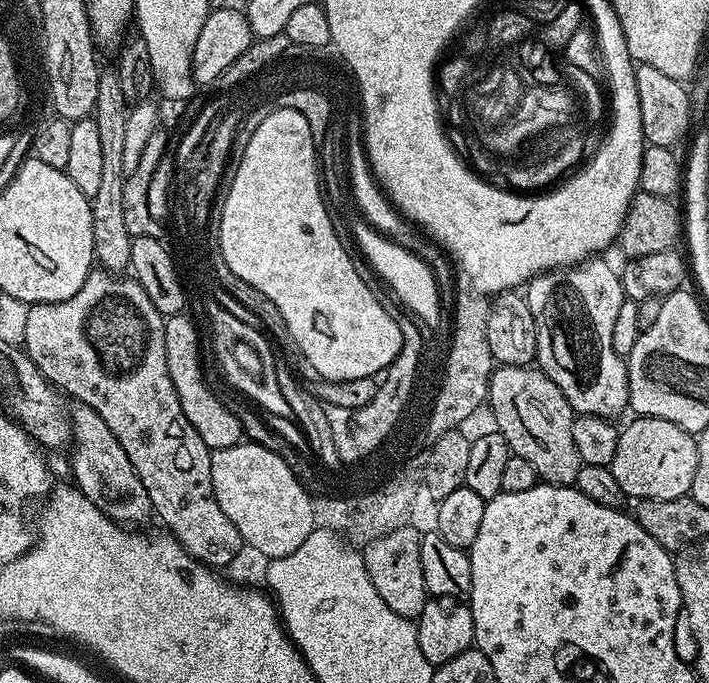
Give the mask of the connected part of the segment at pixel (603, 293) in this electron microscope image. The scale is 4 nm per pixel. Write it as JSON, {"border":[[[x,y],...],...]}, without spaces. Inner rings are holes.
{"border":[[[604,258],[581,260],[578,264],[554,268],[532,277],[526,285],[526,299],[532,315],[532,329],[536,331],[536,360],[539,367],[562,390],[574,413],[616,418],[623,408],[629,407],[628,365],[625,357],[614,354],[612,345],[614,321],[618,319],[618,309],[626,297],[620,284],[620,272],[600,259]]]}

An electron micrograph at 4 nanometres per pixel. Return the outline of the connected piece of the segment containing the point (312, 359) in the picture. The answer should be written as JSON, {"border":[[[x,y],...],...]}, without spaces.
{"border":[[[287,108],[267,115],[258,130],[254,130],[250,142],[246,142],[246,154],[240,159],[226,206],[222,206],[220,250],[233,275],[250,282],[254,290],[262,290],[274,302],[276,315],[288,331],[291,343],[296,343],[297,350],[320,380],[376,378],[394,362],[402,346],[402,332],[398,330],[398,322],[382,310],[378,298],[358,278],[342,250],[315,170],[315,144],[304,116]]]}

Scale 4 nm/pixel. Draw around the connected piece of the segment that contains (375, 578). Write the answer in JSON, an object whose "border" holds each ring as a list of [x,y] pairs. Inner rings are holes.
{"border":[[[405,523],[400,528],[392,529],[384,535],[377,536],[362,548],[364,565],[370,574],[370,582],[374,582],[374,590],[382,597],[382,602],[394,610],[394,614],[402,614],[409,618],[419,617],[424,603],[430,599],[426,578],[422,578],[422,558],[420,557],[421,529],[411,528]]]}

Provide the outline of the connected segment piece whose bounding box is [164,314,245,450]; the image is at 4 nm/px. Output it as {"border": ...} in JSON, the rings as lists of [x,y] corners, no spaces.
{"border":[[[181,314],[167,317],[164,321],[166,366],[170,370],[170,382],[174,382],[182,414],[186,414],[186,422],[194,426],[198,438],[202,438],[202,442],[206,442],[206,446],[213,450],[229,448],[245,439],[240,418],[212,393],[211,386],[204,381],[204,368],[200,365],[200,336],[186,317],[187,315]]]}

